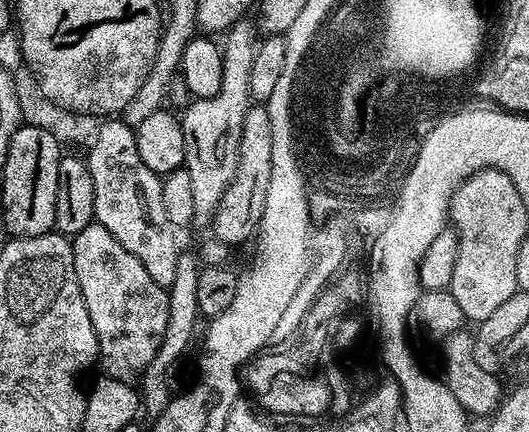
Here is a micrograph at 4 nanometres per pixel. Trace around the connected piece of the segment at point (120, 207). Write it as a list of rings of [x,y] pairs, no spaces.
[[[106,118],[99,123],[98,133],[94,139],[94,143],[89,145],[88,152],[90,156],[85,157],[87,166],[92,174],[92,187],[96,193],[96,206],[94,207],[94,218],[97,224],[104,226],[104,230],[108,230],[108,234],[112,234],[112,238],[116,238],[120,242],[120,246],[124,246],[124,250],[128,250],[128,254],[136,254],[136,258],[140,258],[140,262],[144,262],[144,270],[148,270],[148,275],[152,277],[152,282],[156,282],[160,287],[170,289],[172,286],[172,278],[176,278],[176,262],[180,255],[180,247],[178,248],[178,236],[176,233],[176,225],[168,222],[168,214],[164,210],[164,190],[162,189],[162,177],[158,176],[152,170],[148,170],[148,166],[144,166],[143,159],[140,158],[139,151],[136,150],[136,134],[131,125],[126,125],[122,118]]]

